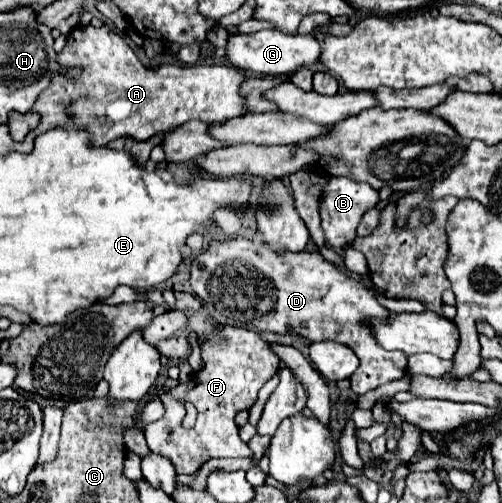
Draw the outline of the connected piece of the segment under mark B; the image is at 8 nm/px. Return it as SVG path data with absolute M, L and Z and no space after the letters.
M331 178L329 184L323 188L323 194L319 200L321 228L323 228L327 244L331 244L333 248L339 248L339 250L349 248L349 244L357 238L357 226L361 222L361 216L367 210L375 208L377 202L379 202L379 194L371 186L349 180L349 178Z

